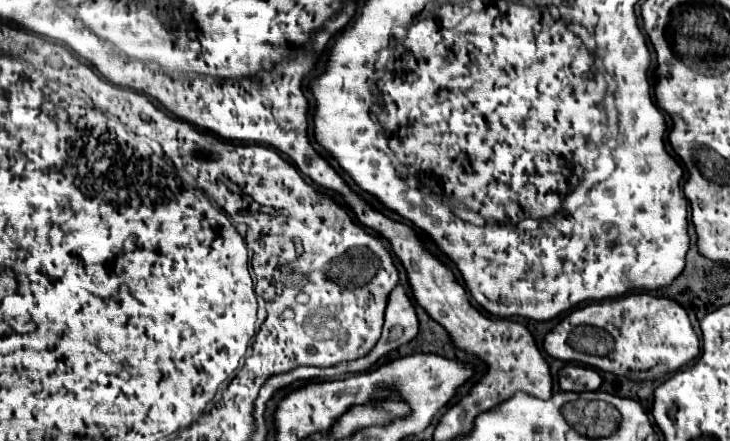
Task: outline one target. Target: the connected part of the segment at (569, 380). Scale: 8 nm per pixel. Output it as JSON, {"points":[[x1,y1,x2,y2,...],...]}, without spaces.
{"points":[[565,365,559,371,559,387,563,391,597,391,601,387,603,379,601,375,591,369,591,367,583,367,583,365]]}

